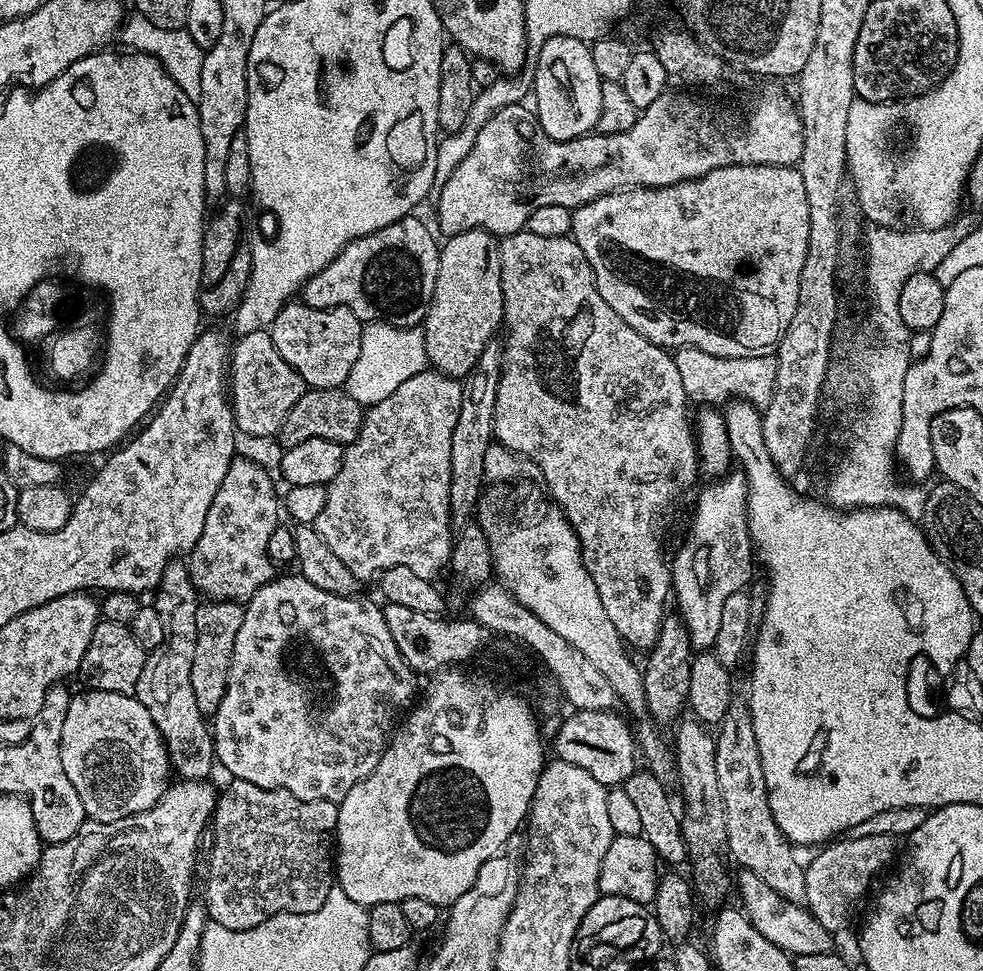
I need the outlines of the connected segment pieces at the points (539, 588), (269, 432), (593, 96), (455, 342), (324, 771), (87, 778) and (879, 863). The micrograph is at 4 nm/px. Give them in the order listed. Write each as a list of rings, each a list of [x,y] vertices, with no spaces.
[[[488,486],[488,489],[480,496],[478,508],[480,518],[478,531],[484,535],[488,543],[491,571],[495,578],[497,576],[500,579],[497,580],[499,587],[506,589],[519,604],[526,606],[526,610],[530,610],[538,618],[542,618],[542,622],[546,622],[546,626],[550,626],[550,630],[554,630],[554,634],[566,638],[566,642],[570,642],[570,646],[574,646],[574,650],[578,650],[578,654],[582,654],[582,658],[587,658],[606,677],[606,682],[610,682],[610,686],[614,686],[620,704],[628,707],[634,715],[640,716],[637,718],[636,724],[634,723],[634,739],[643,763],[644,760],[648,763],[645,764],[647,771],[656,775],[660,781],[670,781],[669,779],[673,779],[676,770],[673,749],[669,745],[668,748],[664,745],[664,740],[660,737],[661,729],[648,717],[641,665],[639,663],[636,665],[632,661],[633,653],[626,647],[618,630],[614,630],[614,622],[610,622],[606,618],[606,610],[602,610],[602,598],[598,598],[598,586],[594,586],[594,578],[590,578],[584,560],[580,556],[578,534],[570,526],[570,522],[559,507],[553,506],[547,499],[545,499],[546,501],[540,500],[538,493],[528,492],[521,500],[507,500],[500,492],[503,491],[499,487]]]
[[[259,328],[236,341],[230,348],[230,403],[236,427],[243,435],[275,437],[294,402],[306,391],[304,379],[278,354],[271,331]]]
[[[576,36],[550,38],[535,53],[534,111],[551,140],[576,140],[593,131],[602,114],[602,81],[594,70],[592,49]]]
[[[483,228],[447,237],[440,244],[438,278],[428,313],[422,321],[429,365],[444,376],[466,378],[476,369],[480,355],[498,332],[504,316],[500,286],[500,245]]]
[[[299,574],[282,576],[272,579],[268,584],[263,584],[243,605],[244,617],[242,626],[238,626],[238,638],[234,638],[234,654],[226,694],[215,716],[210,720],[214,756],[219,767],[221,764],[229,772],[227,775],[237,780],[254,782],[256,786],[263,788],[284,788],[303,800],[339,802],[346,798],[346,794],[350,794],[350,790],[354,790],[354,786],[358,786],[358,782],[362,782],[369,776],[374,766],[378,766],[380,756],[384,752],[398,717],[413,703],[417,695],[417,677],[402,658],[398,646],[394,646],[394,638],[390,638],[390,629],[386,627],[384,609],[379,603],[371,604],[370,601],[360,600],[361,598],[356,596],[339,596],[330,594],[326,590],[318,590],[314,582]]]
[[[83,690],[71,697],[66,710],[66,726],[62,726],[62,742],[60,753],[65,766],[72,764],[92,764],[92,772],[88,768],[80,768],[74,772],[76,789],[81,798],[86,798],[86,808],[91,819],[102,822],[127,820],[129,816],[142,810],[150,810],[170,787],[170,765],[168,749],[160,737],[158,726],[150,716],[150,710],[136,700],[135,695],[127,692],[98,692]]]
[[[886,834],[869,836],[849,835],[849,840],[836,838],[827,846],[821,847],[812,861],[807,861],[806,874],[807,909],[827,932],[839,934],[848,924],[856,903],[868,892],[872,879],[887,866],[896,852],[897,841]]]

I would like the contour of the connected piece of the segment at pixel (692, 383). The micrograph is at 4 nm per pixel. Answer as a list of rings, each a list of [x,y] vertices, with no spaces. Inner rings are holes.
[[[697,348],[675,349],[678,375],[682,377],[682,390],[686,390],[689,401],[716,402],[735,398],[745,405],[753,404],[757,410],[768,407],[776,389],[776,361],[771,355],[757,354],[746,358],[722,358],[714,354],[706,354]]]

